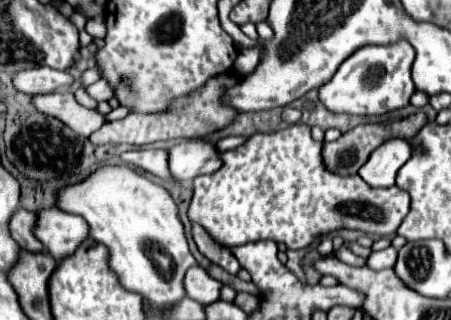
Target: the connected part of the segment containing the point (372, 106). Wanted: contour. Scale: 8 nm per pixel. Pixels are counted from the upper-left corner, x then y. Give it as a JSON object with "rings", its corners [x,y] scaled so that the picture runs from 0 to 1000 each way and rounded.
{"rings":[[[898,119],[858,144],[805,144],[787,156],[747,219],[747,231],[712,269],[712,319],[738,350],[774,356],[854,356],[907,325],[920,263],[911,250],[911,200],[920,156]]]}

